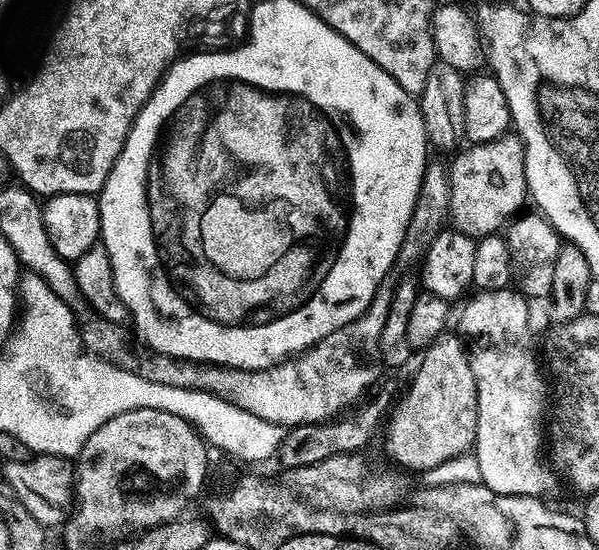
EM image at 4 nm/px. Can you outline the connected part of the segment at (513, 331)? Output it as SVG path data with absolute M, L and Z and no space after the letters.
M515 288L479 290L472 293L463 304L457 330L465 339L467 359L473 368L473 380L477 384L477 432L473 455L480 464L480 482L499 495L538 497L547 486L547 474L543 471L542 460L539 459L539 445L542 447L545 442L544 371L541 369L540 359L539 362L535 359L535 350L531 347L533 333L529 328L528 299Z

